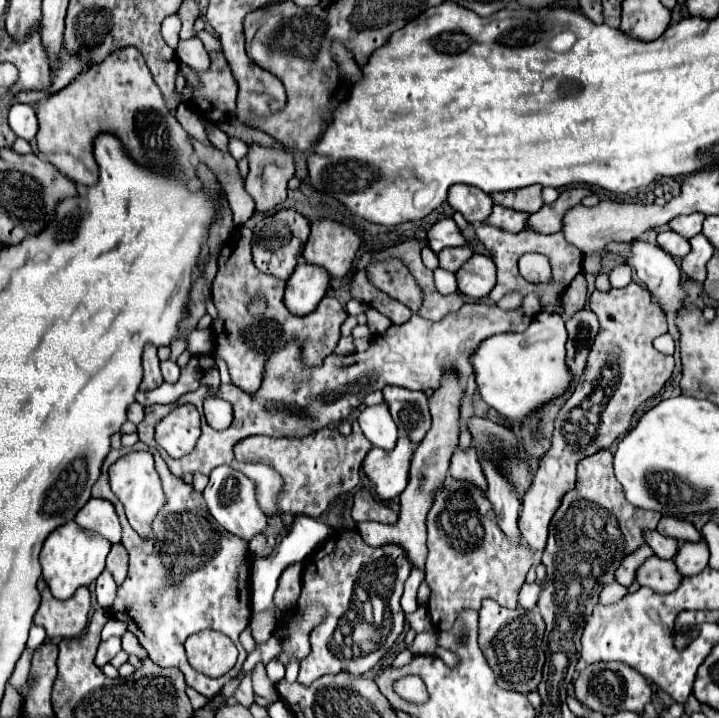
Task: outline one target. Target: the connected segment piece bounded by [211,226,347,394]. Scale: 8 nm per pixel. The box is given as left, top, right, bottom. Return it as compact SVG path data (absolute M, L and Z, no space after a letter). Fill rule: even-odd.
M237 226L227 240L227 246L219 254L219 272L213 280L211 292L213 302L217 306L219 316L211 324L213 334L213 356L221 358L227 364L227 370L233 378L233 384L239 386L243 392L253 394L263 382L265 376L265 362L271 352L281 348L285 342L299 342L301 356L307 366L321 366L323 360L333 354L337 340L341 338L341 324L347 318L345 308L335 300L325 296L317 310L309 316L293 316L283 304L283 290L285 282L273 276L265 276L259 272L251 260L251 230L245 226ZM253 298L265 298L265 312L259 318L253 318L247 310Z

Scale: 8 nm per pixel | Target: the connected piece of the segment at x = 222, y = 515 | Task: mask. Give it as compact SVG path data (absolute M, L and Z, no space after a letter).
M217 466L213 468L209 476L209 484L203 490L207 508L211 516L229 532L241 536L245 542L251 542L255 534L265 532L267 528L267 516L261 512L257 500L255 500L255 482L251 482L243 472L231 468L231 466Z

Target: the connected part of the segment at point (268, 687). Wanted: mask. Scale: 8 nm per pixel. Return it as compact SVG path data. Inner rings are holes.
M257 664L251 670L251 678L253 678L253 690L255 690L255 694L267 698L269 702L273 702L275 700L275 684L267 678L263 664Z

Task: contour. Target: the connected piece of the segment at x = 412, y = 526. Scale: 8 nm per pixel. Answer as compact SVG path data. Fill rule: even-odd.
M445 370L443 378L441 378L441 386L433 392L433 396L429 398L429 408L431 408L431 416L433 416L433 426L427 432L427 436L423 438L423 442L415 448L413 460L411 460L411 470L409 470L409 484L407 488L401 492L399 500L401 500L401 512L399 512L399 520L393 526L383 526L379 522L357 522L357 528L363 536L363 540L369 546L381 546L387 542L395 542L401 548L407 550L407 556L411 560L413 566L423 568L425 566L425 558L427 558L427 530L425 530L425 516L433 504L433 488L437 488L437 484L443 484L447 472L449 472L449 462L453 452L457 450L459 444L459 432L461 432L461 400L465 396L465 386L461 384L459 376L455 370Z

